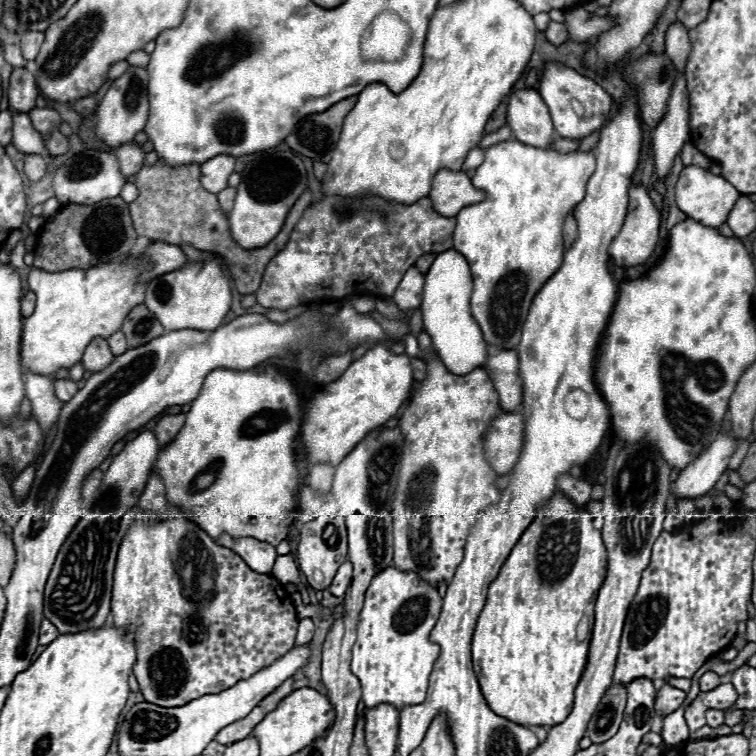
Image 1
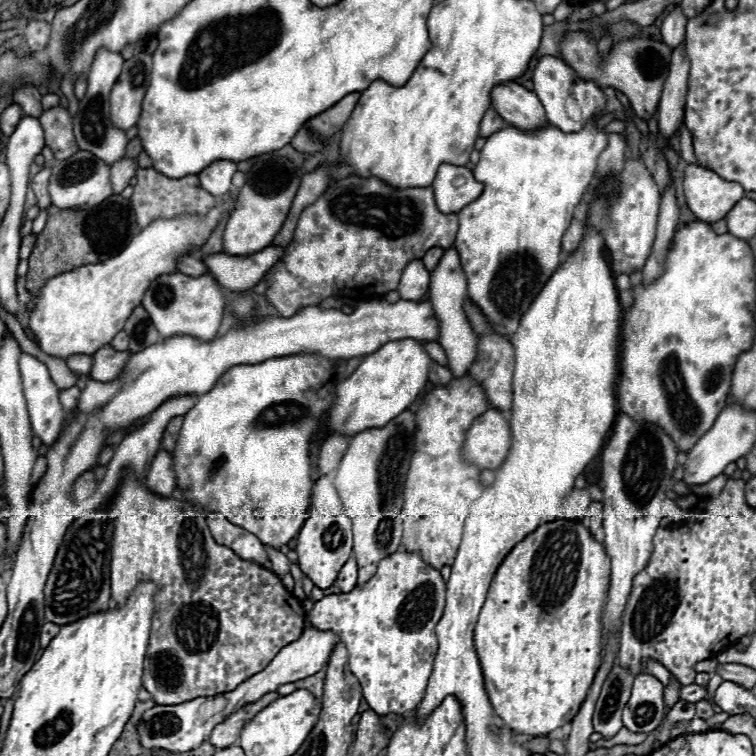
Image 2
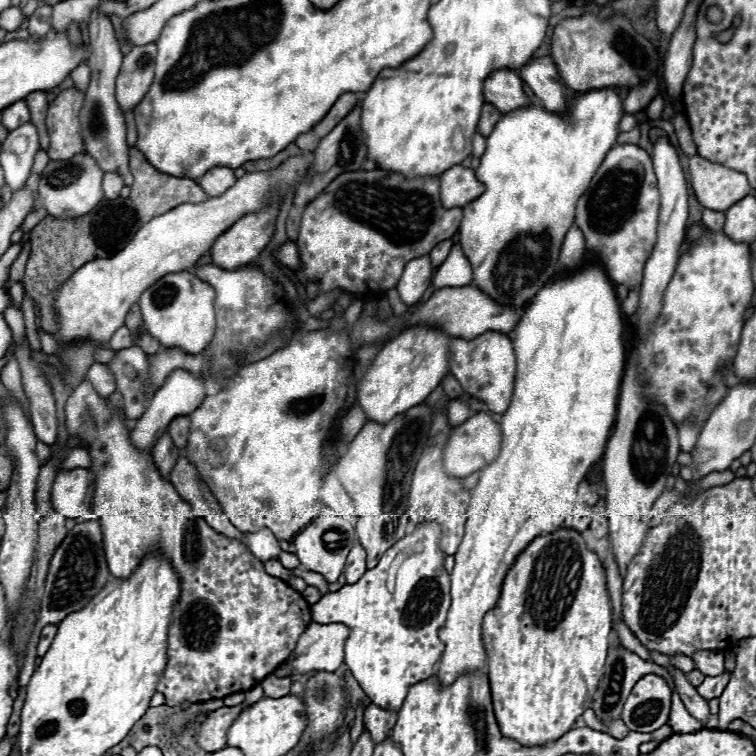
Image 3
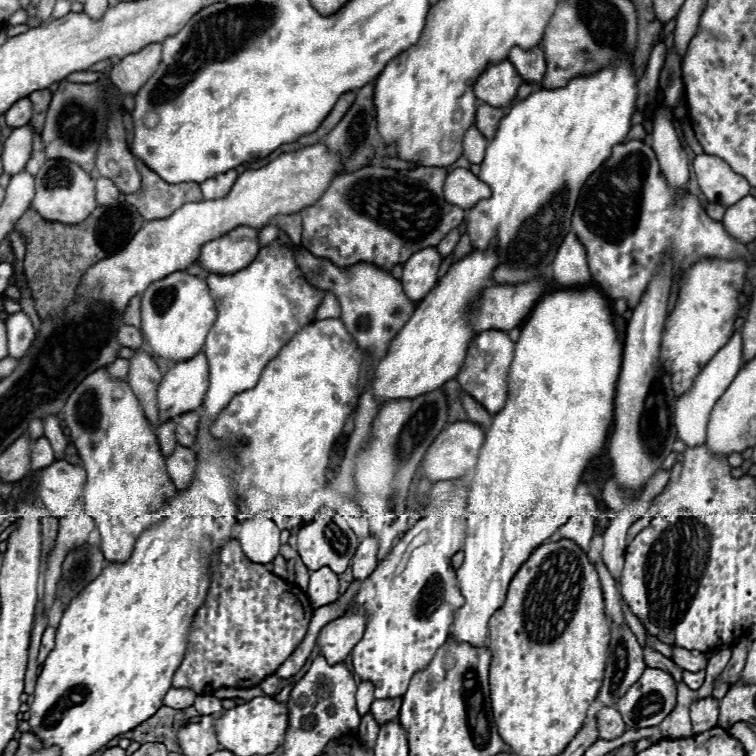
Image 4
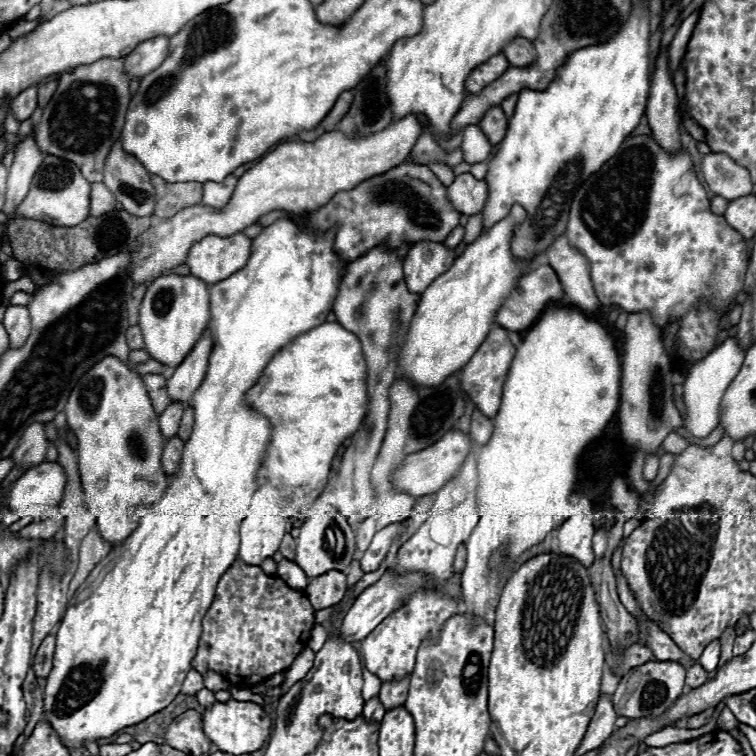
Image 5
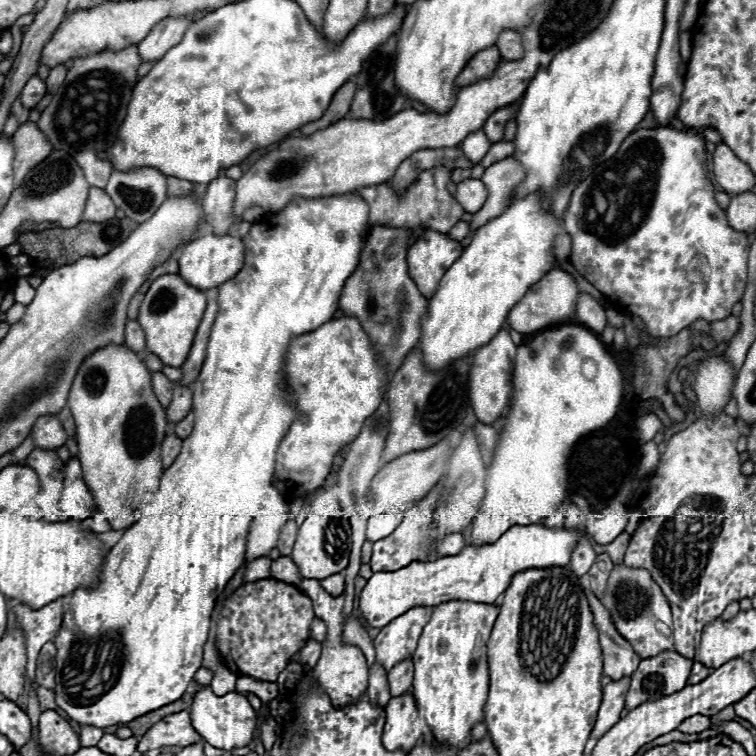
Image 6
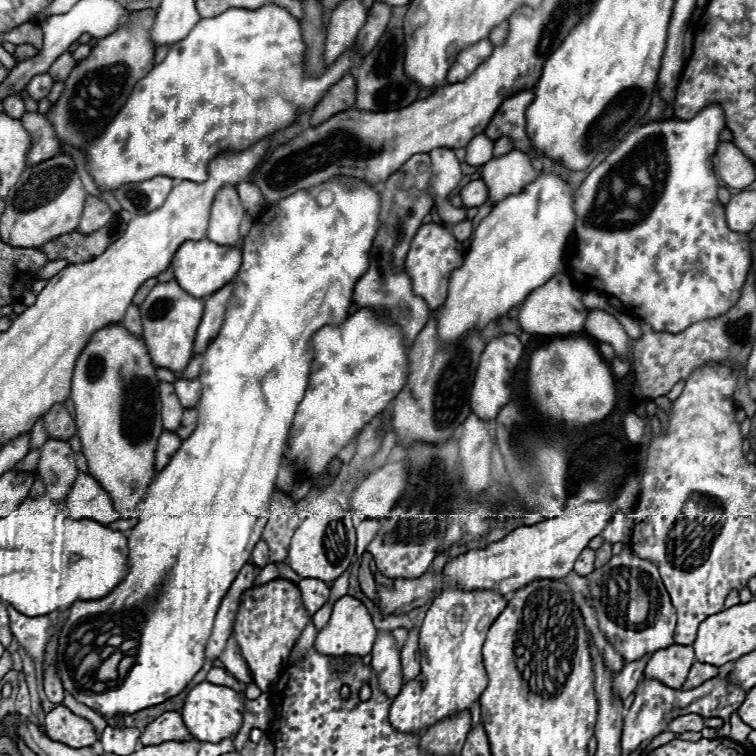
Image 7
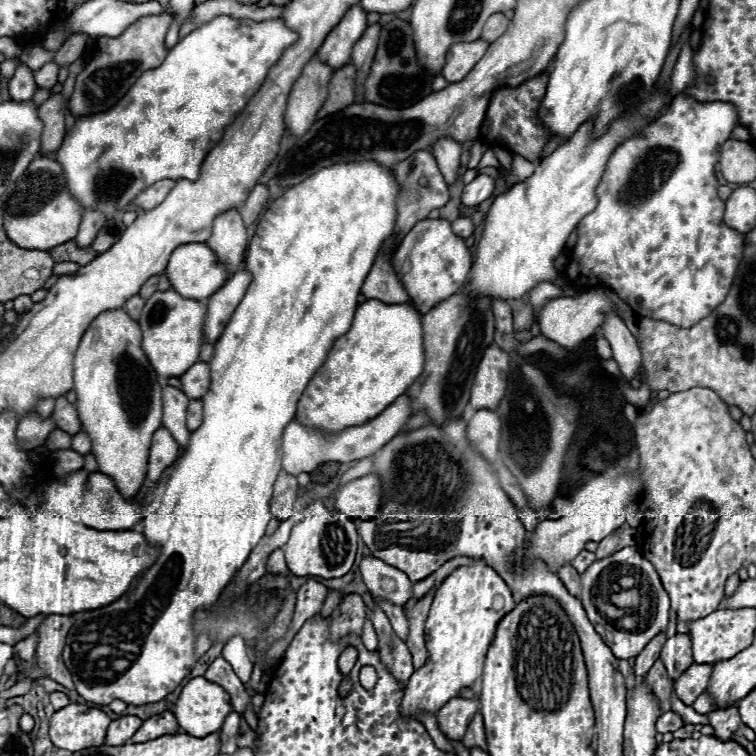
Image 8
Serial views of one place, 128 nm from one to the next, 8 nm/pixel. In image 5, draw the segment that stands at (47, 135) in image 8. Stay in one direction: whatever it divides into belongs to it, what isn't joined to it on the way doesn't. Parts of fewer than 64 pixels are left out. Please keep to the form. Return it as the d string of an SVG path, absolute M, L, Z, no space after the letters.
M26 136L22 142L18 142L14 146L14 154L16 156L14 156L14 162L8 172L6 202L2 208L2 214L6 214L6 216L12 214L22 204L26 194L30 192L30 184L32 184L36 170L40 168L42 160L44 160L44 154L38 150L32 136Z

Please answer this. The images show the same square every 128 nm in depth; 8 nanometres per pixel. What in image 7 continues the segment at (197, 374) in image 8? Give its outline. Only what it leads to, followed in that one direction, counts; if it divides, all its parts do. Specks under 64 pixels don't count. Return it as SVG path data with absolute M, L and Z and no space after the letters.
M176 380L174 382L176 396L182 408L194 408L200 398L200 382L198 380Z

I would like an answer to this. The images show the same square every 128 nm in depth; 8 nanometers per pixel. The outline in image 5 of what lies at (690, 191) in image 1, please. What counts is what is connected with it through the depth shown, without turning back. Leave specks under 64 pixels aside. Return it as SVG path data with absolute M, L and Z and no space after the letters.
M706 154L702 158L700 170L714 196L722 196L730 202L752 194L754 184L748 170L738 166L726 154Z

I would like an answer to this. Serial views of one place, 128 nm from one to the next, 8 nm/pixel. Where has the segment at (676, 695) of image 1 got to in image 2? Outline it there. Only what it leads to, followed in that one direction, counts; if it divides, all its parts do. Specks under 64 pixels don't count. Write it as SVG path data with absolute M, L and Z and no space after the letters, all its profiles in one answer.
M690 684L690 686L682 686L680 688L680 700L686 702L698 702L706 698L706 688L698 686L698 684Z

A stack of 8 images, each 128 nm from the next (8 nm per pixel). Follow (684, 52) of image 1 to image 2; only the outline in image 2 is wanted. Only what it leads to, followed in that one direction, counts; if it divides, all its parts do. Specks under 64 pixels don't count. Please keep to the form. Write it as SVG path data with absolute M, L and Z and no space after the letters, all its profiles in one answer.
M676 6L662 22L662 40L664 40L664 44L668 44L670 48L678 48L686 38L686 22L688 22L688 18Z

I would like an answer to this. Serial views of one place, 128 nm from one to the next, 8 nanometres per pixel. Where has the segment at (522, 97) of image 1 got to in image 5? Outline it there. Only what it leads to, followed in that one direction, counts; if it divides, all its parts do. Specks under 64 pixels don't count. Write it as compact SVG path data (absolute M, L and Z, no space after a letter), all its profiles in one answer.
M496 54L492 56L488 62L480 64L466 80L466 90L470 94L480 94L488 84L492 84L494 80L498 80L506 70L510 68L508 60L504 54Z

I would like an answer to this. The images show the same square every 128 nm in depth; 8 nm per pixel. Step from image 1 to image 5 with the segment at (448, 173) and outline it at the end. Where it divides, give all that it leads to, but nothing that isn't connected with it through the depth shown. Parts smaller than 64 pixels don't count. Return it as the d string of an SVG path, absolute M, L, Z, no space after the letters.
M460 174L448 186L450 204L462 214L478 214L488 200L488 188L484 180L476 180L472 174Z

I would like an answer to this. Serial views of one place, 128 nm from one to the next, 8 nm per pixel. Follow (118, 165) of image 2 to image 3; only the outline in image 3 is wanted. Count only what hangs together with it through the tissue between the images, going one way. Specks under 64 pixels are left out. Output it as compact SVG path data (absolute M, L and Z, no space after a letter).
M108 172L102 180L102 188L104 188L104 196L108 200L114 200L116 196L120 196L120 190L124 188L124 178L120 174L114 174L114 172Z

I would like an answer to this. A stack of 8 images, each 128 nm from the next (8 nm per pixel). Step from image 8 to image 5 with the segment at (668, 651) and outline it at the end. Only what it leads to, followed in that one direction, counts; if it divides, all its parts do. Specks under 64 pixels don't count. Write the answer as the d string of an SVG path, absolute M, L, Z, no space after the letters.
M648 662L632 668L618 684L618 690L612 696L612 704L618 716L640 720L640 718L658 718L670 710L670 706L680 698L684 688L686 668L676 662Z

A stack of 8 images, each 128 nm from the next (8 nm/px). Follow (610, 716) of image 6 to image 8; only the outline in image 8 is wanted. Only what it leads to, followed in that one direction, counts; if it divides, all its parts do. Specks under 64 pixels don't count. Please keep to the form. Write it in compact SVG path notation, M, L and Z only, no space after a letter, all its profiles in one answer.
M660 634L660 636L656 636L654 640L650 640L648 642L648 646L634 658L634 666L632 666L632 672L634 672L634 676L636 678L642 678L650 668L652 668L652 664L656 662L656 658L658 658L658 654L660 654L660 648L662 648L662 644L668 640L668 636L666 634Z

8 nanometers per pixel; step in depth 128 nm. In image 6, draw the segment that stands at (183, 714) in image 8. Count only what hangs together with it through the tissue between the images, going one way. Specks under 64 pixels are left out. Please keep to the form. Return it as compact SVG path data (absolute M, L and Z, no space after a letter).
M208 688L200 690L194 698L194 704L190 706L190 718L192 718L192 726L196 728L196 732L208 744L212 744L214 748L220 748L220 750L242 748L242 746L248 746L256 738L256 728L258 728L256 710L252 708L252 704L248 702L246 696L236 694L236 692L216 696Z

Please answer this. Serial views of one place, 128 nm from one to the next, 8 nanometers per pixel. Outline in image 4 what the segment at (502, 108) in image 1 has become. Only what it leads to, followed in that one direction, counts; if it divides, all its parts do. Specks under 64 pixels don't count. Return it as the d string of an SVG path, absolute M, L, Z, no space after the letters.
M482 104L476 112L476 128L490 140L496 134L496 124L500 124L504 114L506 114L506 110L502 110L502 108Z

